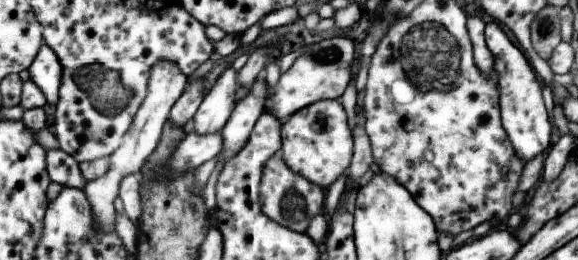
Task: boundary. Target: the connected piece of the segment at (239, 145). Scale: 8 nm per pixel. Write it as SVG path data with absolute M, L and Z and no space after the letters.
M256 78L249 92L236 101L231 116L221 129L223 146L218 161L223 159L228 161L245 146L255 123L265 112L268 91L267 83L262 78Z

